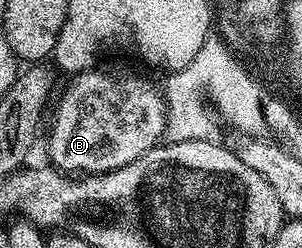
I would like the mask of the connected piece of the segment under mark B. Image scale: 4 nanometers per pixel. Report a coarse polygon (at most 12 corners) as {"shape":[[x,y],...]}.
{"shape":[[78,71],[47,154],[68,176],[160,145],[167,103],[139,74]]}

